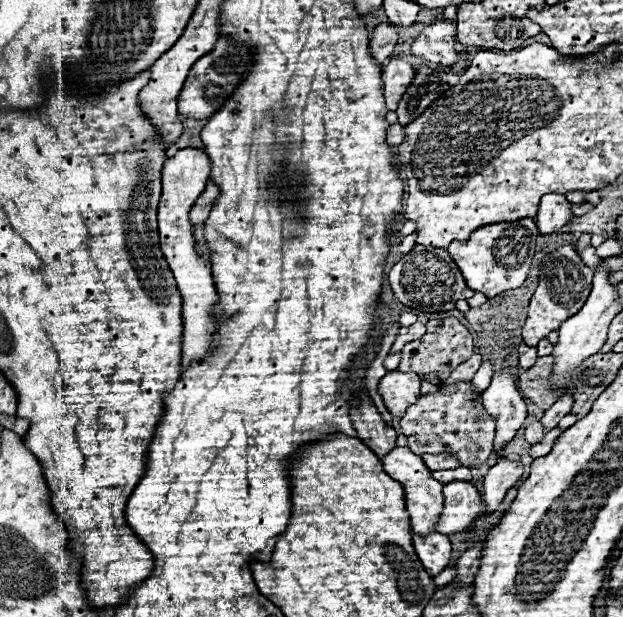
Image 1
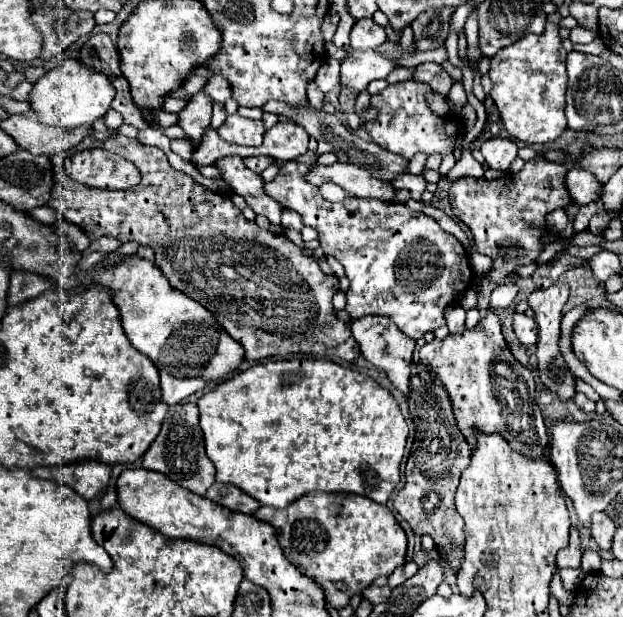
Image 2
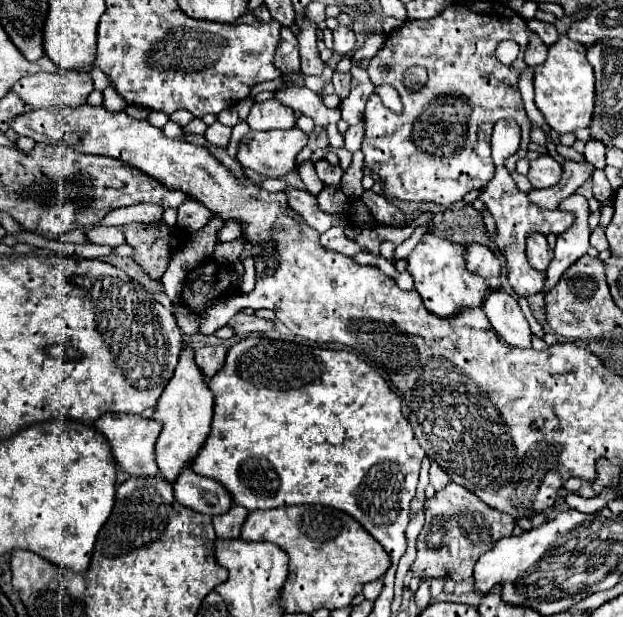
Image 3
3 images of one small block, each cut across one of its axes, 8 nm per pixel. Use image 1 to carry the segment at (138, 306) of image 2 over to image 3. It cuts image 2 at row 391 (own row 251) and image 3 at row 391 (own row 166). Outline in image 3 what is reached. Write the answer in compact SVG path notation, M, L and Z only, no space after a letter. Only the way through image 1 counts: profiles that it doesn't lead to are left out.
M182 344L178 366L156 404L156 412L152 414L152 420L162 424L162 432L156 440L154 460L160 468L160 474L168 482L172 482L176 480L182 468L190 466L188 462L194 458L194 452L202 448L202 440L206 440L212 422L212 392L204 382L200 368L194 362L194 348L190 348L188 344Z

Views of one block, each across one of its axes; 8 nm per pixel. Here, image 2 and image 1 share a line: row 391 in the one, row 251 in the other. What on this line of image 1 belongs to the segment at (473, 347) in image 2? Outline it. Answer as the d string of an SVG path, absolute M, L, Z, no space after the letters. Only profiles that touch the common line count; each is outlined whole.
M522 218L514 222L496 222L496 224L480 226L478 230L472 232L472 236L466 242L454 240L446 250L452 256L452 260L458 264L466 284L476 292L494 298L506 290L524 284L534 258L536 236L538 236L538 228L532 218Z

